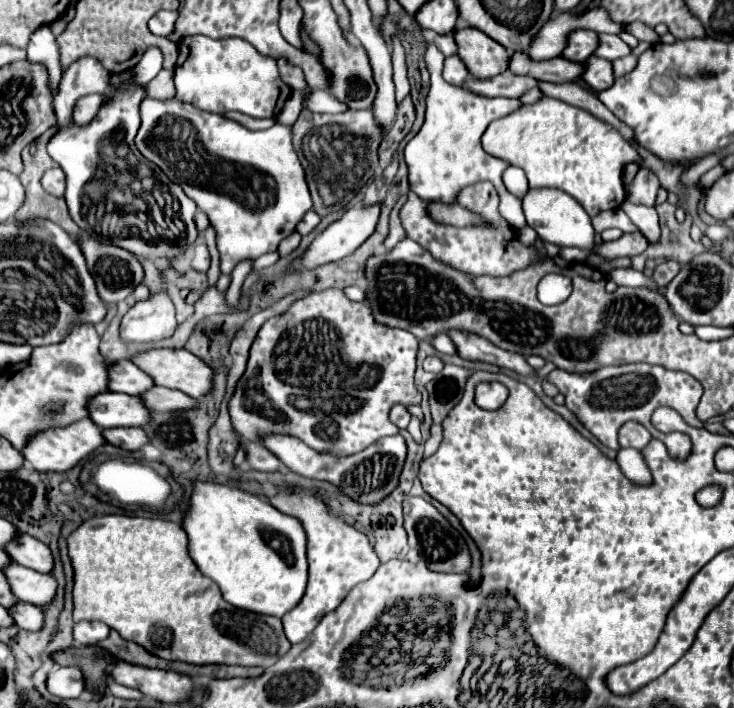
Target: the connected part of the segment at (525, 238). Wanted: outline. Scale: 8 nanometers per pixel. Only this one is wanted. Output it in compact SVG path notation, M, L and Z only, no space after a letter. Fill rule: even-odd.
M524 226L524 228L520 228L520 230L518 230L518 240L520 240L520 244L522 244L522 246L532 248L532 244L538 240L538 236L536 236L534 228Z

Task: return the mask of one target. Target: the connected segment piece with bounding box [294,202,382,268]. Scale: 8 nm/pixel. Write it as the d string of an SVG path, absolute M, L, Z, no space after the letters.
M376 202L376 204L370 204L370 206L360 204L360 206L354 206L354 208L348 208L340 220L332 222L320 236L316 236L316 240L310 244L310 248L304 252L304 256L294 262L294 268L316 268L320 264L338 262L338 260L346 258L348 254L352 254L368 236L372 236L374 228L378 224L380 208L382 208L382 202Z

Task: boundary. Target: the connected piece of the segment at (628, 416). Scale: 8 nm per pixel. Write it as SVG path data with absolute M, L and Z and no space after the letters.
M638 362L638 364L624 364L624 366L608 366L608 368L600 368L596 372L584 372L584 374L572 374L572 372L564 372L564 370L556 368L544 380L550 380L560 390L560 394L566 396L566 406L578 416L578 420L602 444L606 444L612 450L620 450L618 430L622 424L628 420L636 420L636 422L644 424L644 428L648 428L654 438L660 438L666 444L668 454L674 460L688 458L688 454L692 452L690 438L662 434L652 426L650 418L658 406L674 408L691 426L697 428L704 426L696 418L696 406L702 396L702 386L696 378L692 378L690 374L684 374L684 372L666 370L662 366Z

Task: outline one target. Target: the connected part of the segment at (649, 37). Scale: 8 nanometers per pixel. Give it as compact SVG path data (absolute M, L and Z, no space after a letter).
M632 22L626 26L626 30L630 34L634 34L638 40L644 40L644 42L650 42L650 44L656 44L660 42L660 36L654 32L654 28L646 26L646 24L640 24L640 22Z

